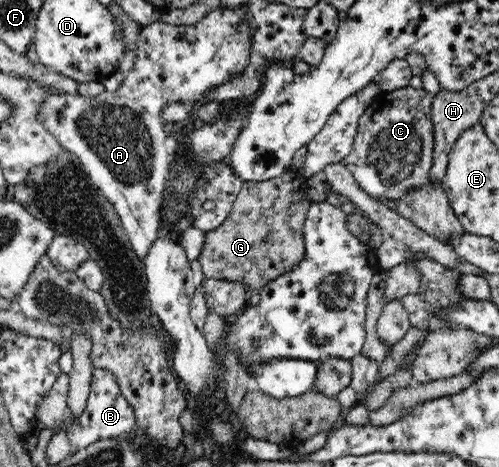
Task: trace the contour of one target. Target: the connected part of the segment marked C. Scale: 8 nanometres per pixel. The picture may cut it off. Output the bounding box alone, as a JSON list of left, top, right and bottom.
[341,85,434,205]

